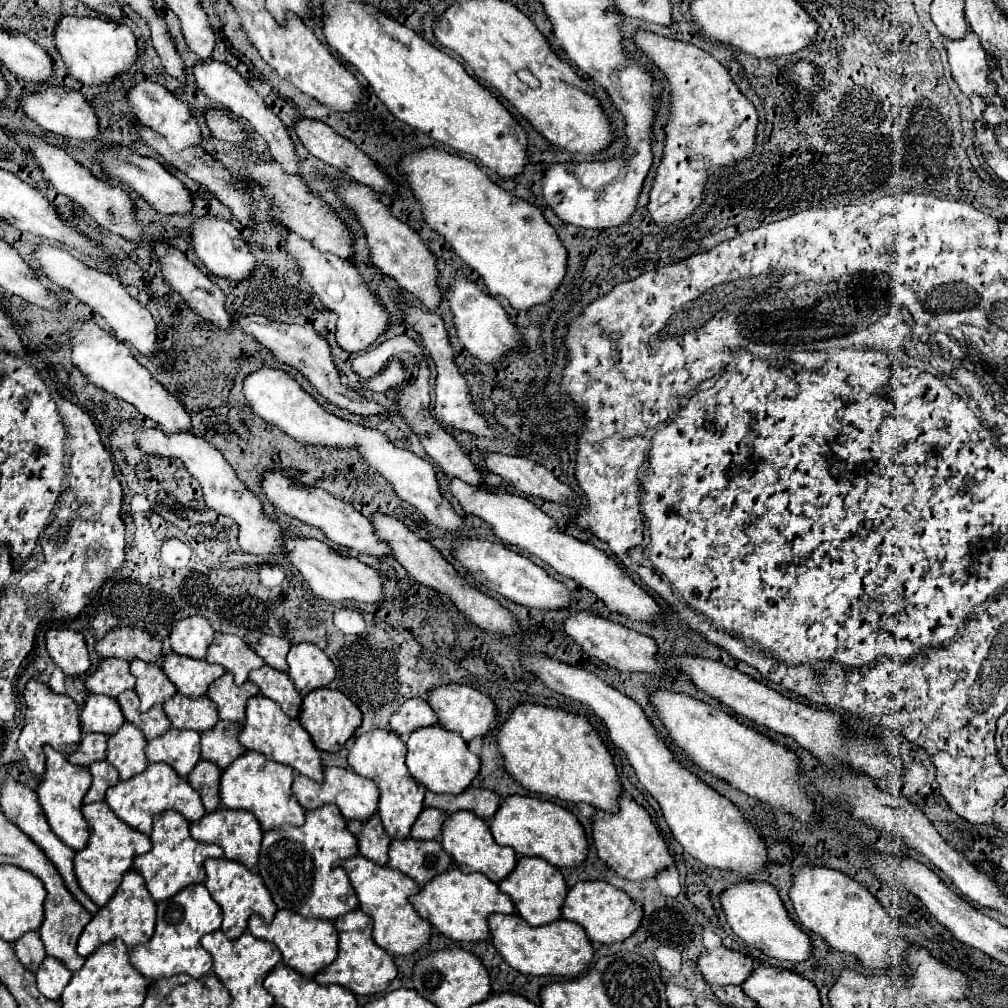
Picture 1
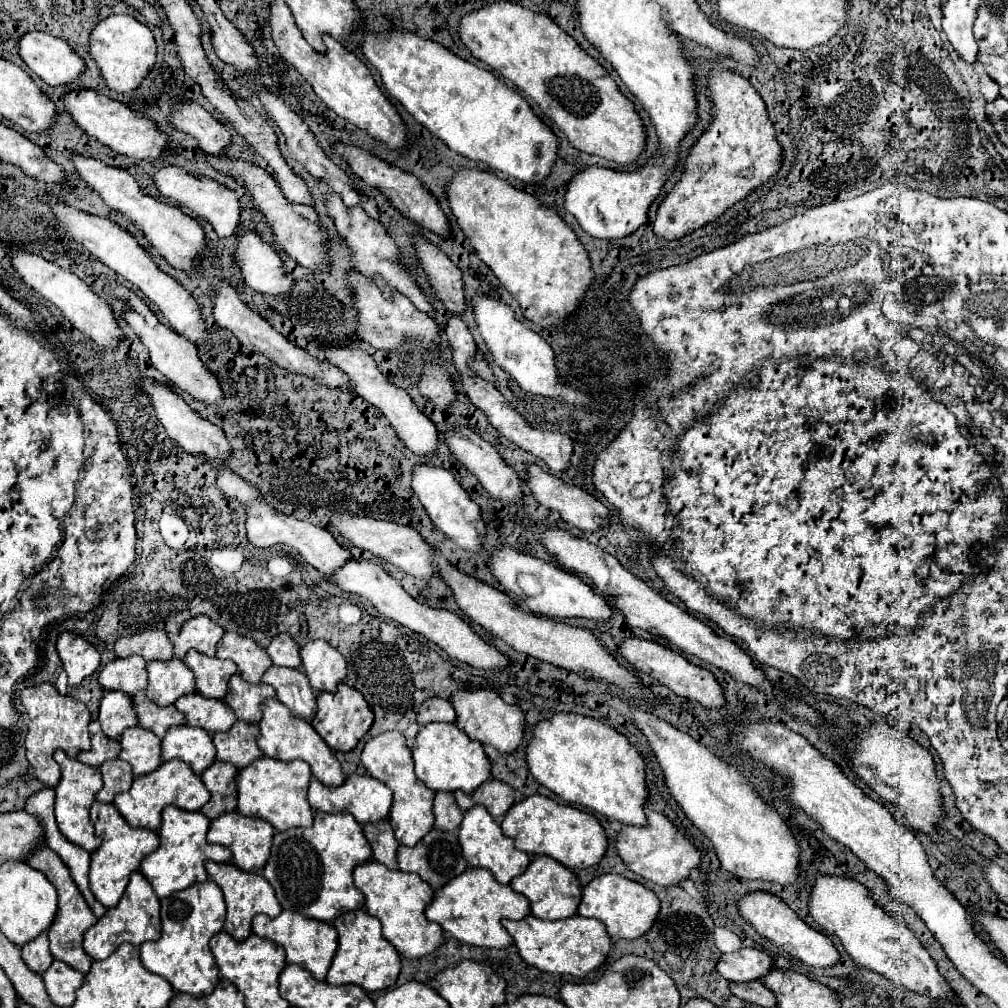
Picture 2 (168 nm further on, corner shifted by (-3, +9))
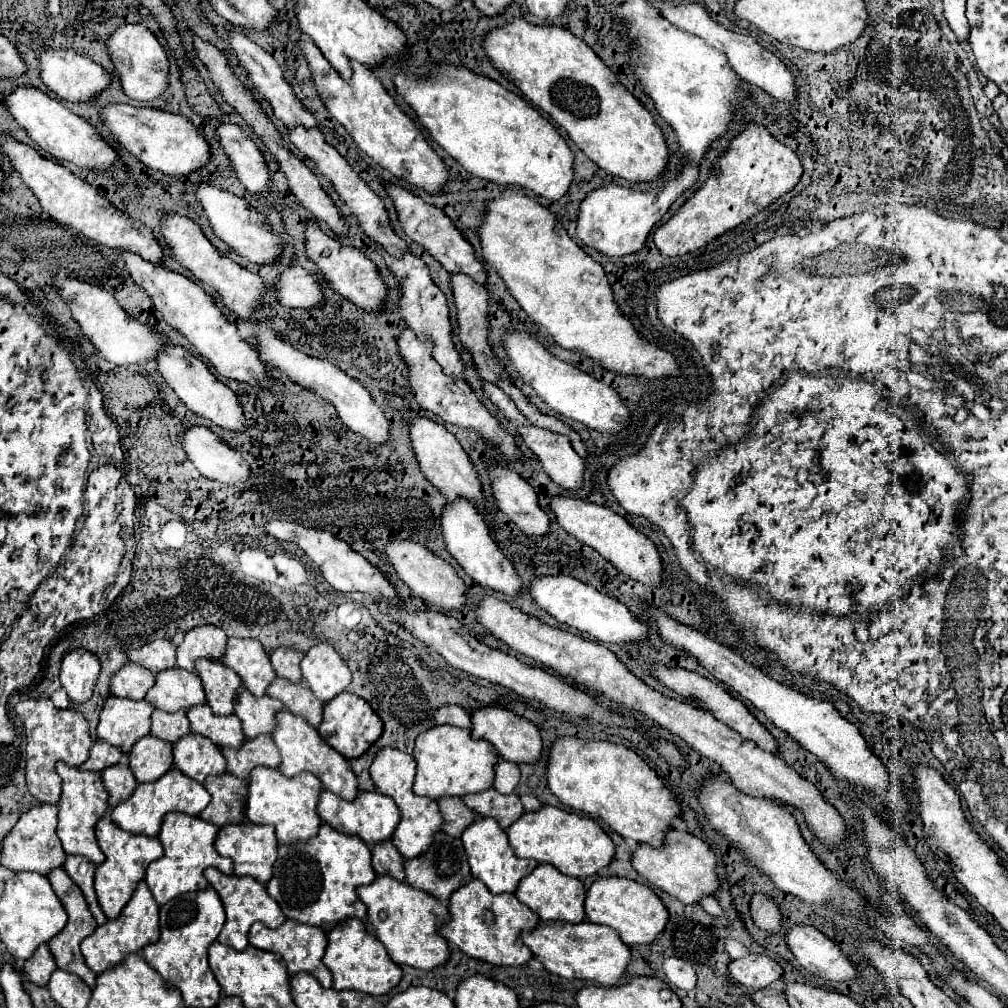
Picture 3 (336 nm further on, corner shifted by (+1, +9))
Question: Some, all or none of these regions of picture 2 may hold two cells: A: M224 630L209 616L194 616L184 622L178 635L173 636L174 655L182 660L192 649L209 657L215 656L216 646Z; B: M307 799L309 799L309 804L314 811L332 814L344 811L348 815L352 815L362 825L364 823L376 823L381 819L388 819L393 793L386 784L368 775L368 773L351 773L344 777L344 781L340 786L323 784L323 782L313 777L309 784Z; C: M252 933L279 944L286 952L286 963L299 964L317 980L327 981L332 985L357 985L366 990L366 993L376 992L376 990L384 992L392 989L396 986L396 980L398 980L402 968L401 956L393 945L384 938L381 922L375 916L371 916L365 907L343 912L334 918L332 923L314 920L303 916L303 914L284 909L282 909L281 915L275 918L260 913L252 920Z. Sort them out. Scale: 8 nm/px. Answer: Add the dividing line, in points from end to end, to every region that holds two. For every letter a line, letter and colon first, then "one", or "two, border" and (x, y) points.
A: one
B: one
C: two, border (332, 923), (337, 932), (337, 946), (326, 971), (326, 980)

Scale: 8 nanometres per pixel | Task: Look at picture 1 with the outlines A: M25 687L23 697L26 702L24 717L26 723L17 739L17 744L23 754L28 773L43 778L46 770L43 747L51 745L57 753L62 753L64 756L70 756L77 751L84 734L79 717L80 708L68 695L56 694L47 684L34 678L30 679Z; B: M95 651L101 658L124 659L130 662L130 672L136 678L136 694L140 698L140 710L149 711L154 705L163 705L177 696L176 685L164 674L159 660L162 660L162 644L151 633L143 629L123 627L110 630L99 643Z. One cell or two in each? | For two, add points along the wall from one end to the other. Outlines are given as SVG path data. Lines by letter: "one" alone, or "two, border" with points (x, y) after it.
A: one
B: two, border (130, 662), (138, 659), (149, 663), (158, 663)

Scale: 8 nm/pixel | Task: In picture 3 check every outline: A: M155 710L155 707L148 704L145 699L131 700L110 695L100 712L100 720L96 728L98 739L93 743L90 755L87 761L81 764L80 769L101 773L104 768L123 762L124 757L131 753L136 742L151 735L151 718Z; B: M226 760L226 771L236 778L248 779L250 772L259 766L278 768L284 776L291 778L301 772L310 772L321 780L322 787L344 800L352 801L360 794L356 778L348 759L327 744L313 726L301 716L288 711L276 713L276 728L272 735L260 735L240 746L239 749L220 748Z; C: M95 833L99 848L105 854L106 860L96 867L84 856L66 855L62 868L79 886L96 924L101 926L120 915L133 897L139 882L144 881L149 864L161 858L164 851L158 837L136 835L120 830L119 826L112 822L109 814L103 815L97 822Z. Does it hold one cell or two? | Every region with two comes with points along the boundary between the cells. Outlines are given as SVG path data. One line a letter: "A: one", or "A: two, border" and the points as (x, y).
A: two, border (97, 739), (102, 739), (116, 747), (123, 757)
B: two, border (272, 735), (271, 738), (279, 753), (278, 768)
C: two, border (96, 867), (93, 876), (94, 892), (103, 913), (108, 919)

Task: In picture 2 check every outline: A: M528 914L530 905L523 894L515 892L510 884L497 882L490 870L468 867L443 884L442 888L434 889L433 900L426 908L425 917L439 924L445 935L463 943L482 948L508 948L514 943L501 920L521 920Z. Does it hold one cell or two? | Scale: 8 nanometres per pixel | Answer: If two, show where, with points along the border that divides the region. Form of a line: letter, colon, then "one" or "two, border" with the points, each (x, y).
A: one

